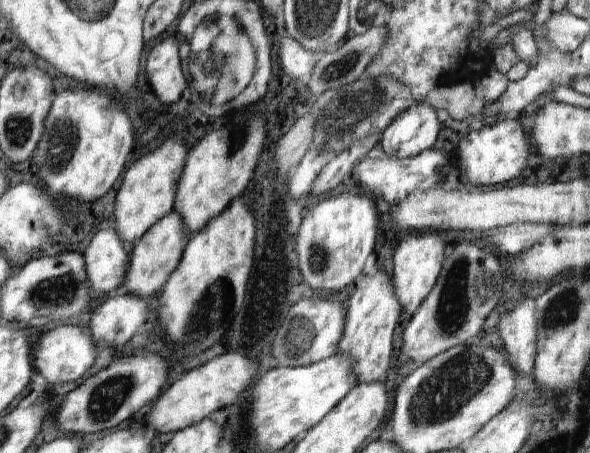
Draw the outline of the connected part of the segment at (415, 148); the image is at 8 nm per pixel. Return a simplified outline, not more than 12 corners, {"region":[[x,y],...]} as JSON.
{"region":[[421,103],[380,134],[387,157],[431,149],[443,115]]}

